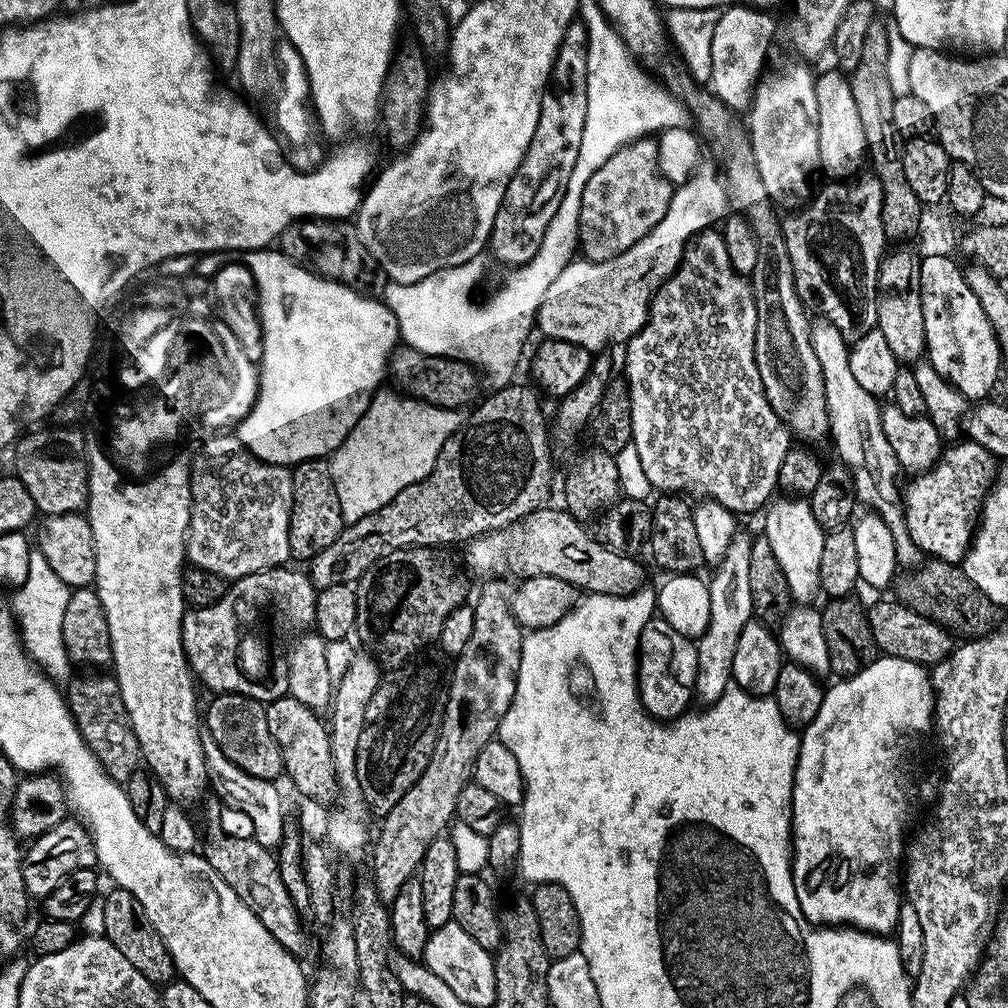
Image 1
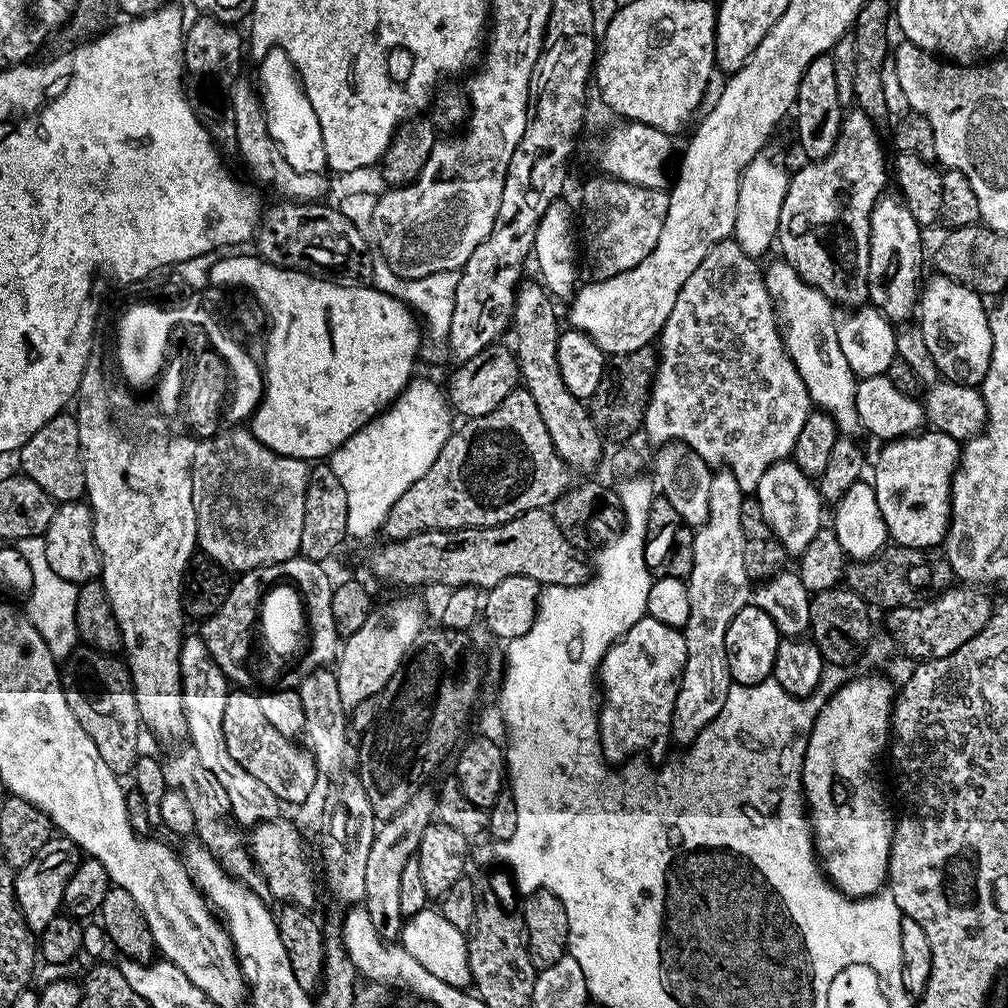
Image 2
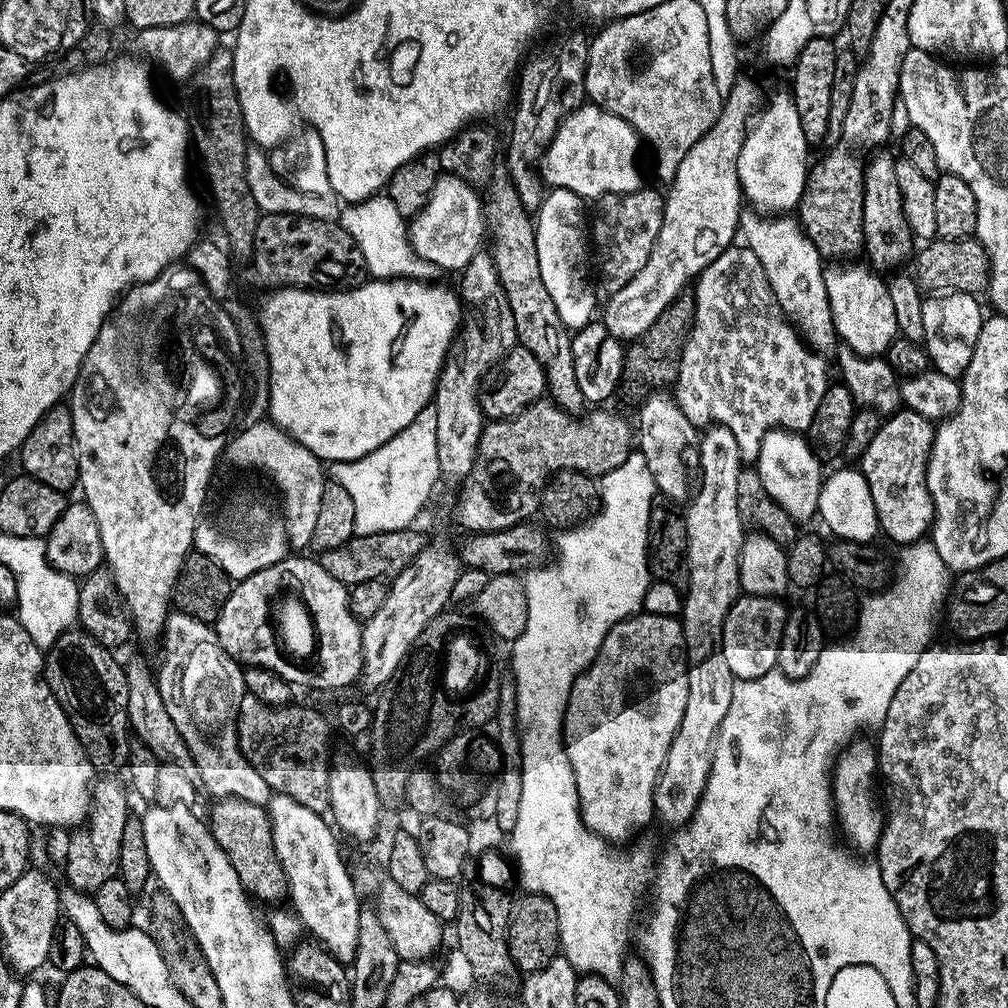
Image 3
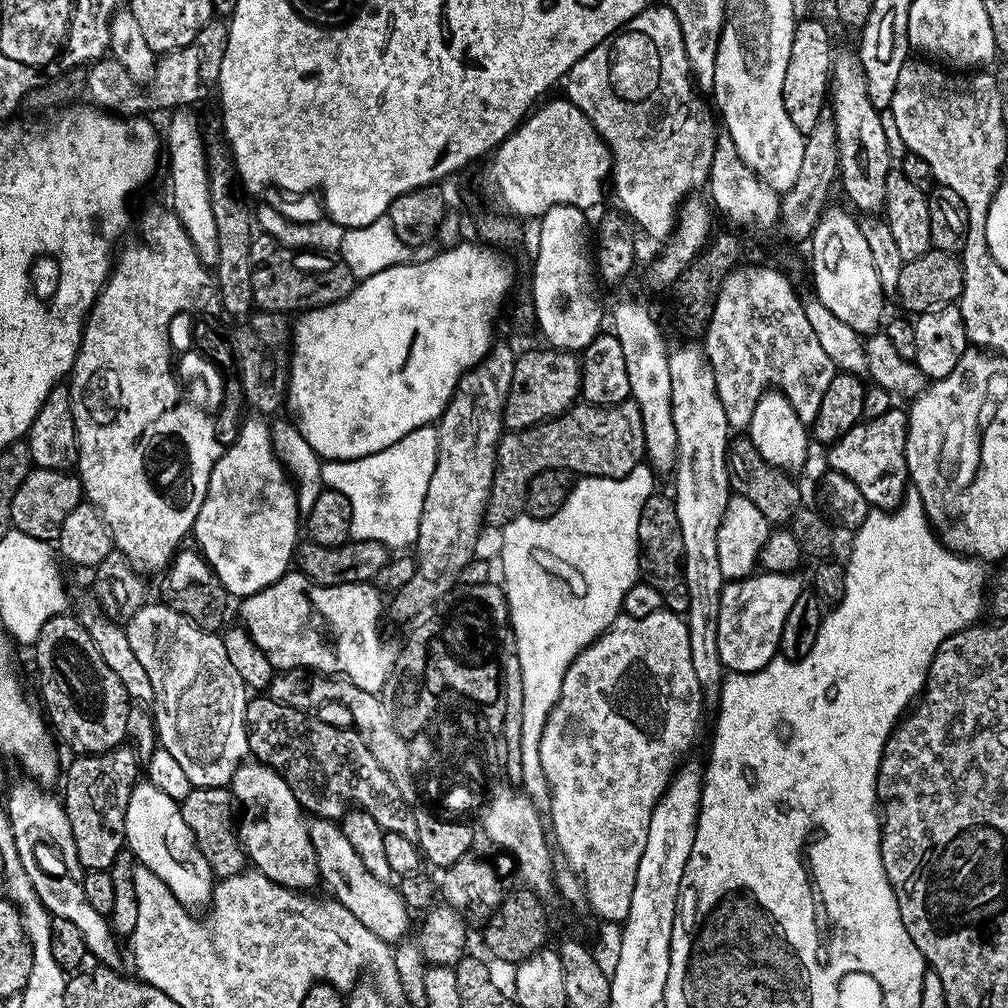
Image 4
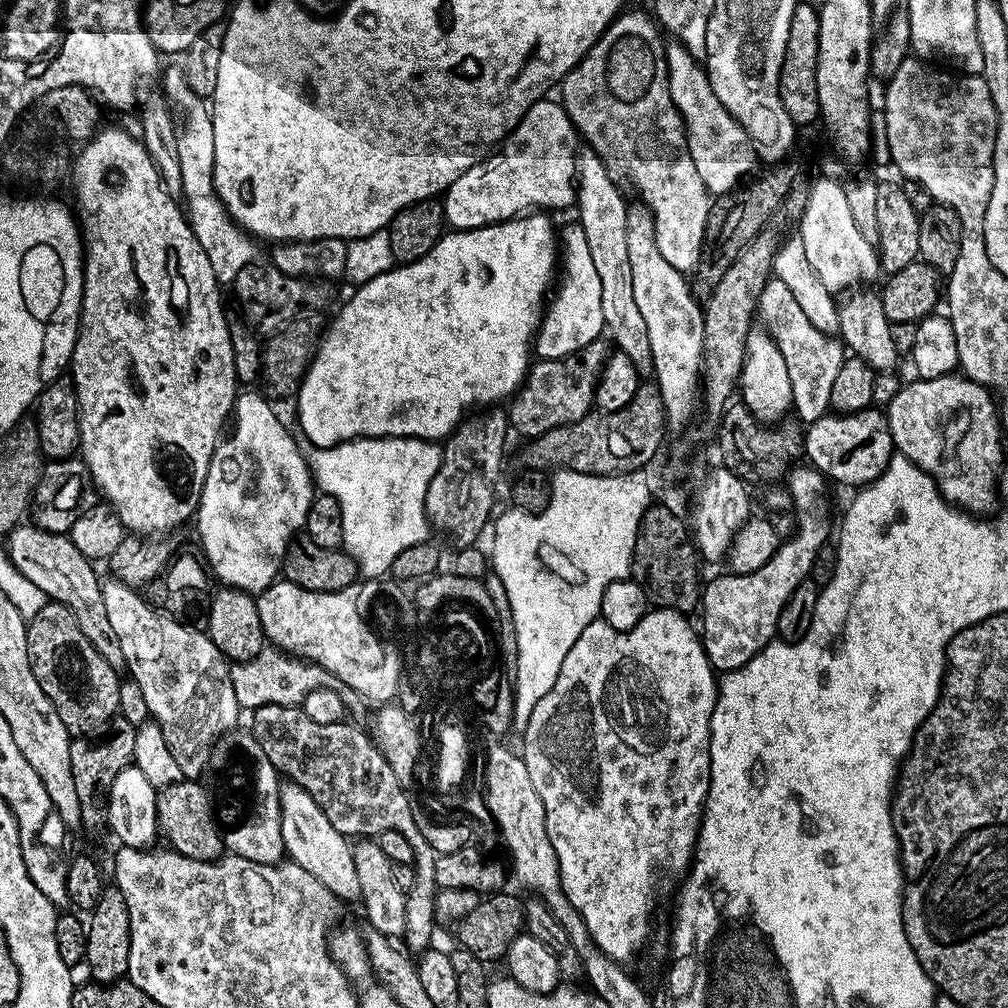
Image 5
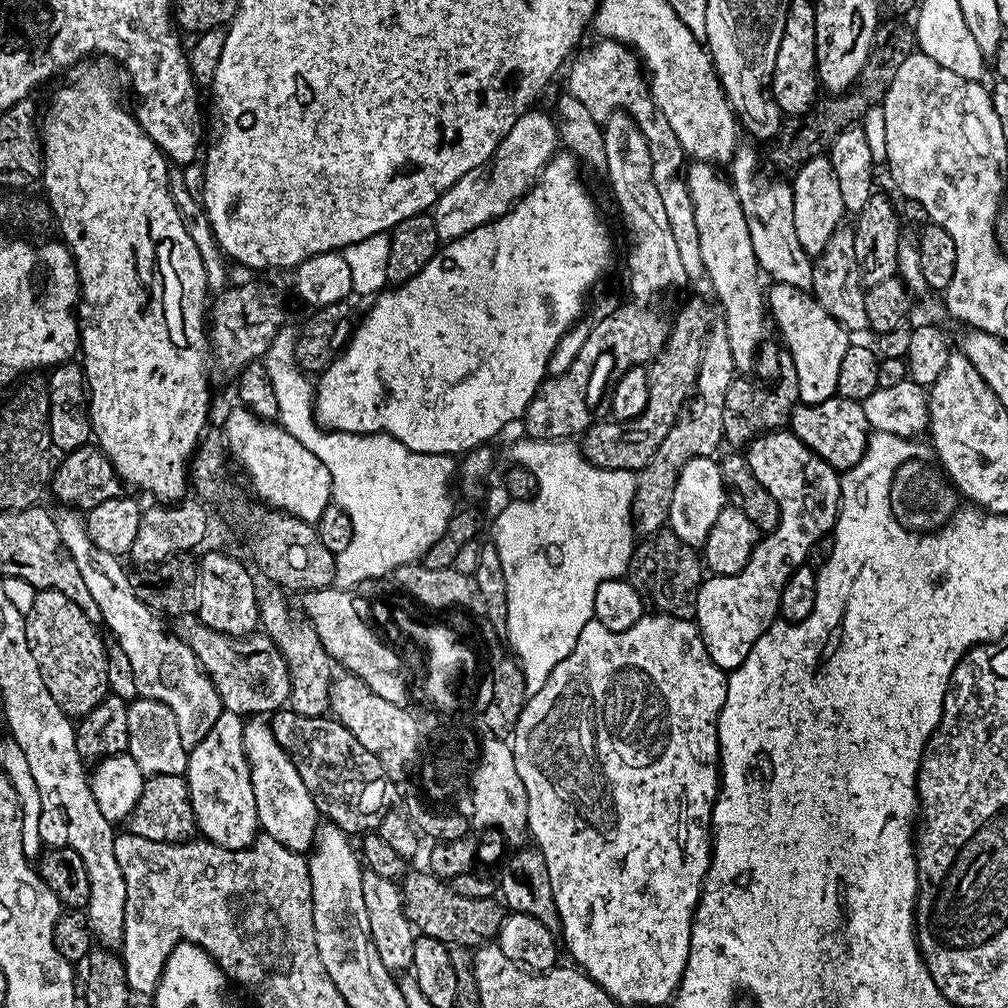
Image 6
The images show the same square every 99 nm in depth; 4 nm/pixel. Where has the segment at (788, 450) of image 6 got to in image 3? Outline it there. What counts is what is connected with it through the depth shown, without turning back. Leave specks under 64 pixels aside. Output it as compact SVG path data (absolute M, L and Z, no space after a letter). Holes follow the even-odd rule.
M741 594L730 606L722 626L722 658L730 666L736 680L757 680L776 668L780 639L789 609L775 596Z

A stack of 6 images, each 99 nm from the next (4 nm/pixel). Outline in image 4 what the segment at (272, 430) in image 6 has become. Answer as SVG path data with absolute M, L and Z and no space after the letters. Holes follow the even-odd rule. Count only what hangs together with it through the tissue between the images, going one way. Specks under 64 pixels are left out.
M256 418L260 420L245 419L240 425L240 433L238 438L232 444L227 445L221 451L218 462L212 467L210 474L210 486L206 490L206 498L202 502L202 510L198 510L198 518L194 522L191 535L196 536L195 547L198 549L201 556L207 560L209 566L214 570L214 574L222 582L222 586L228 591L229 597L243 598L250 594L258 594L258 590L262 590L266 586L270 586L274 582L278 582L284 573L289 571L290 565L293 563L294 557L298 551L298 539L296 535L301 535L302 532L302 513L300 504L296 501L296 486L290 479L288 471L285 470L284 465L276 457L276 451L272 445L272 430L269 421L264 418Z

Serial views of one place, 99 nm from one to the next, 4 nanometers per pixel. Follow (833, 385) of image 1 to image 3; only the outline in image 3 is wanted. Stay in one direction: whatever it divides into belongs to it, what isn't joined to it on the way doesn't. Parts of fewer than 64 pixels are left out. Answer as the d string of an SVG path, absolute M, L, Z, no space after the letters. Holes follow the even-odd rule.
M744 210L740 214L738 232L742 240L744 236L743 243L747 248L754 250L758 262L762 262L766 282L770 282L770 290L778 306L804 343L820 354L828 354L832 347L835 349L838 337L826 294L826 264L799 223L788 214L776 214L769 218L755 210Z

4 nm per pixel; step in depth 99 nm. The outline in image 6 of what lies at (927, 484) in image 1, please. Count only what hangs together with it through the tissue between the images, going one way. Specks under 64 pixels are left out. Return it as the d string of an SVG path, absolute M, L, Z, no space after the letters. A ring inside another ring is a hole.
M834 395L826 402L800 404L792 409L790 431L840 474L854 467L868 451L870 429L863 403L858 400Z

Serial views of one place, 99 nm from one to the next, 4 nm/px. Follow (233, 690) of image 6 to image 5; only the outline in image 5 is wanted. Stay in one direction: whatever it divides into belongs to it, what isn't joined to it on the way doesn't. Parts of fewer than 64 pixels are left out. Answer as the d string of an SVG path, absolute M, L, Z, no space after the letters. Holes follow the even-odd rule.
M266 646L253 659L246 663L233 663L230 666L231 685L241 709L252 712L264 705L280 705L287 708L299 707L314 690L330 689L338 694L347 710L355 721L362 722L366 716L367 705L360 694L352 687L346 686L336 675L330 674L324 667L299 658L291 657L274 646Z

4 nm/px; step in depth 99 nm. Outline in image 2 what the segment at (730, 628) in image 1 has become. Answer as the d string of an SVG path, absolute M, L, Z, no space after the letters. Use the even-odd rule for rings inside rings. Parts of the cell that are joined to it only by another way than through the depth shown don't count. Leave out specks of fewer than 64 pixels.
M720 470L712 477L710 486L710 514L704 524L699 525L694 535L694 566L692 573L686 577L688 593L690 594L690 618L682 629L686 642L686 666L680 679L678 698L674 702L672 715L671 739L677 740L681 746L693 744L718 718L722 706L726 706L726 694L733 684L732 675L728 669L728 655L726 654L726 630L730 630L730 622L734 622L734 614L745 608L750 602L754 588L748 579L746 570L746 554L744 553L744 534L742 528L742 502L746 498L745 492L740 489L738 478L727 470Z

